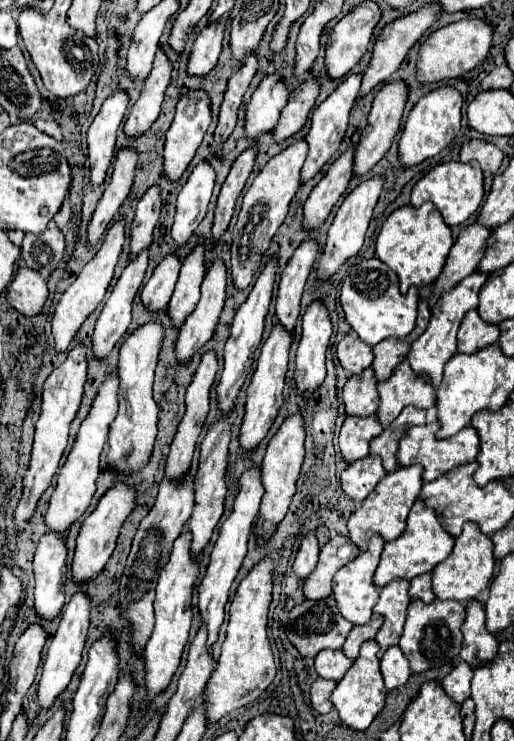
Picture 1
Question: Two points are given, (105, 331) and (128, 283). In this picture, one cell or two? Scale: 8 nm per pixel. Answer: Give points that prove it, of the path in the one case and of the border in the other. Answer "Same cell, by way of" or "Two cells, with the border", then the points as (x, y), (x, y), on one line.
Same cell, by way of (106, 324)

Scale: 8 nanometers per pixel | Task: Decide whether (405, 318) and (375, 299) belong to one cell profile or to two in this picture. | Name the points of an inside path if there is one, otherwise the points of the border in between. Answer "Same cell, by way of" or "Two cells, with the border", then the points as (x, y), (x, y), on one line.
Same cell, by way of (404, 310)

